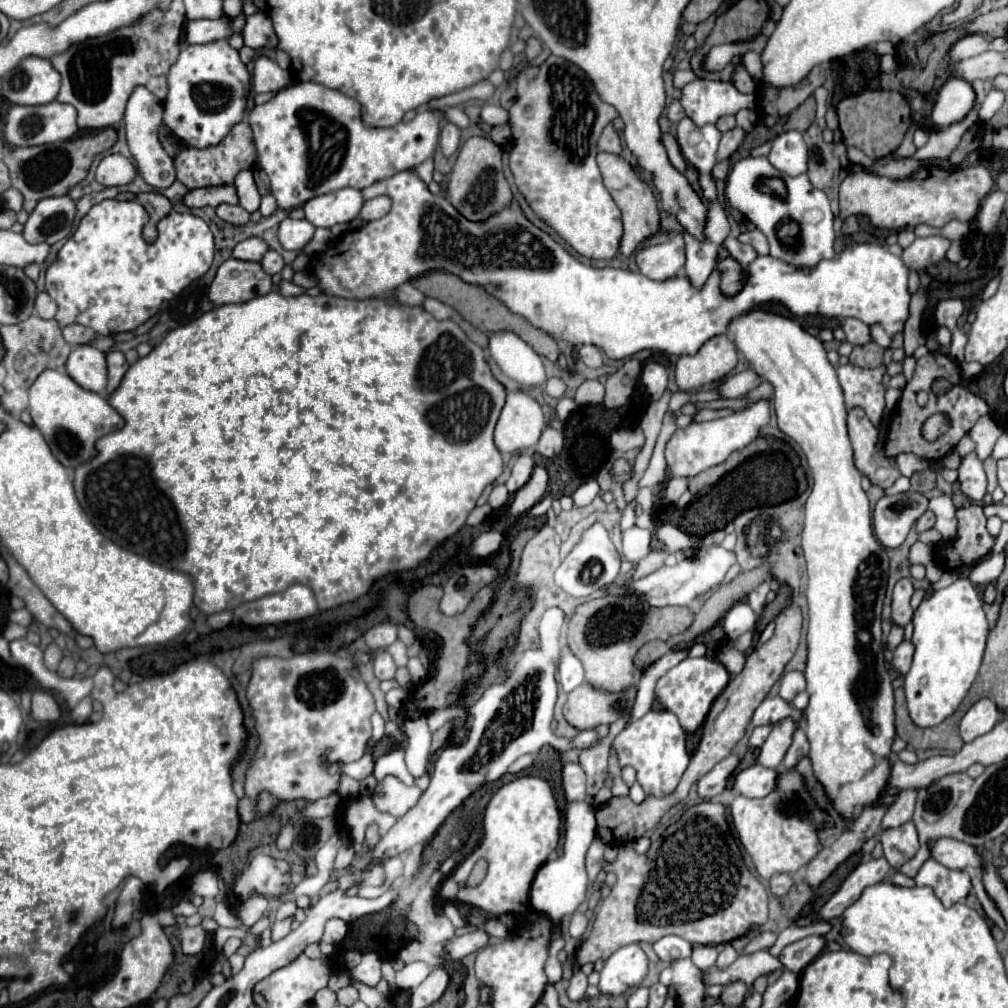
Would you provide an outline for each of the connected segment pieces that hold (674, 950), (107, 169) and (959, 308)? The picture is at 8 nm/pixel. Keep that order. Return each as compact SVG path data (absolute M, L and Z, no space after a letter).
M667 935L663 939L659 939L655 945L653 945L655 953L659 955L661 961L677 961L677 959L685 959L685 957L691 957L691 951L693 951L693 945L689 941L685 941L683 937L677 937L677 935Z
M107 155L107 157L103 157L97 171L95 171L95 181L101 183L103 187L127 185L133 179L135 179L135 167L123 155Z
M947 299L947 301L937 303L935 319L937 319L937 323L941 323L943 327L949 327L949 331L953 331L955 321L961 317L961 313L963 313L963 301Z

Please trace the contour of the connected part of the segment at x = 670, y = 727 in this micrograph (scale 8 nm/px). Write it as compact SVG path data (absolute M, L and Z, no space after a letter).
M649 711L639 721L625 727L613 741L619 753L619 763L631 765L636 771L638 782L646 795L665 797L673 793L683 771L689 765L689 755L685 749L685 731L681 729L677 717L671 711Z

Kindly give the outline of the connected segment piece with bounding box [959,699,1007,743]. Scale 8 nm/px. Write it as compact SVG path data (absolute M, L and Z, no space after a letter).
M979 699L967 713L965 717L961 719L959 723L959 733L961 733L961 739L965 743L989 733L1001 719L1005 719L1007 715L999 713L997 705L989 699Z

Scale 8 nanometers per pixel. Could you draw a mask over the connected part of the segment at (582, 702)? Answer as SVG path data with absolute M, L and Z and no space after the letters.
M583 683L569 693L567 703L563 705L563 715L575 729L595 729L597 725L611 725L627 715L633 699L635 689L631 689L631 693L603 693Z

